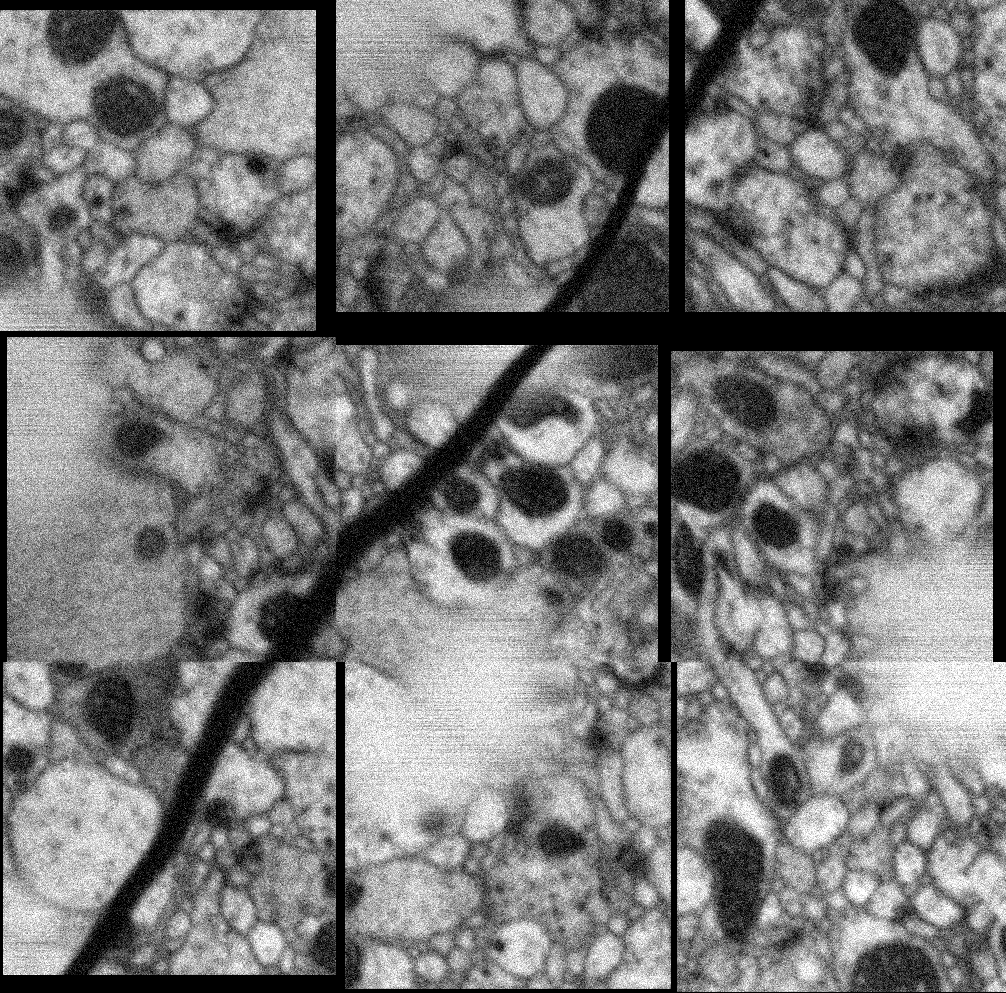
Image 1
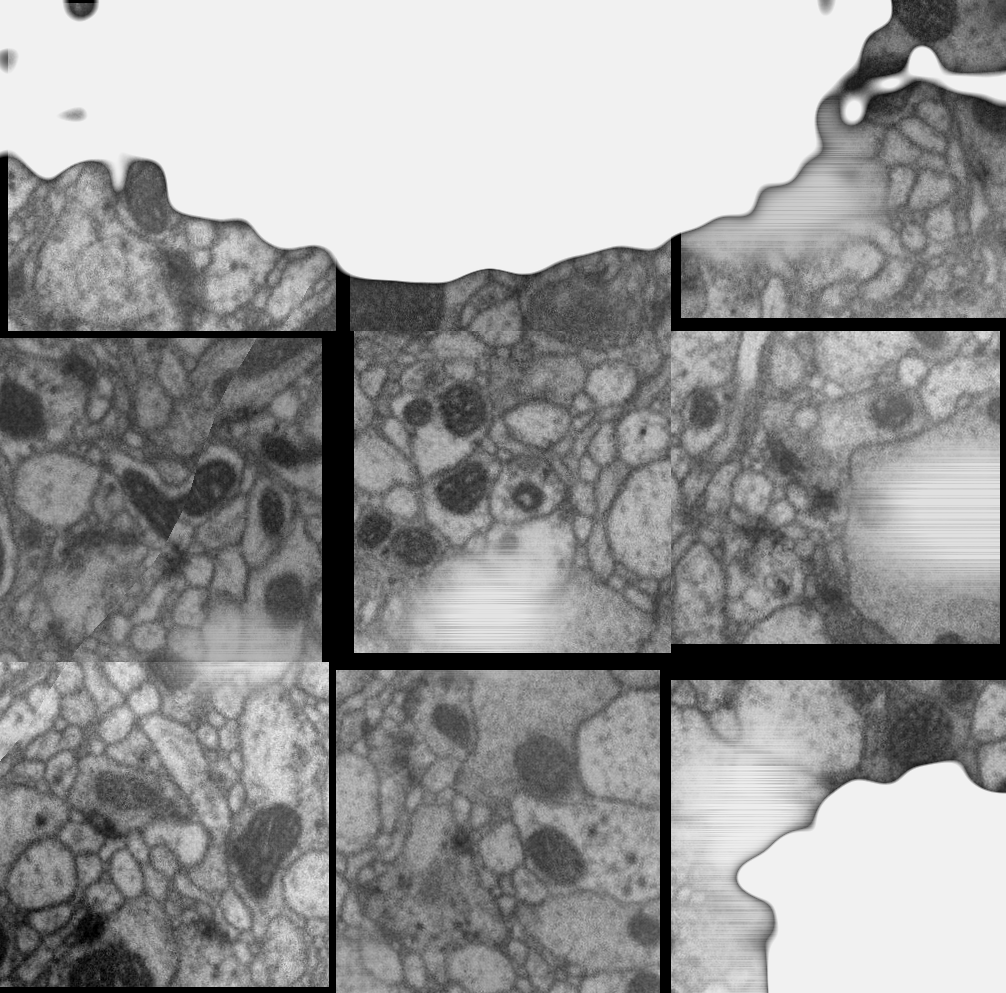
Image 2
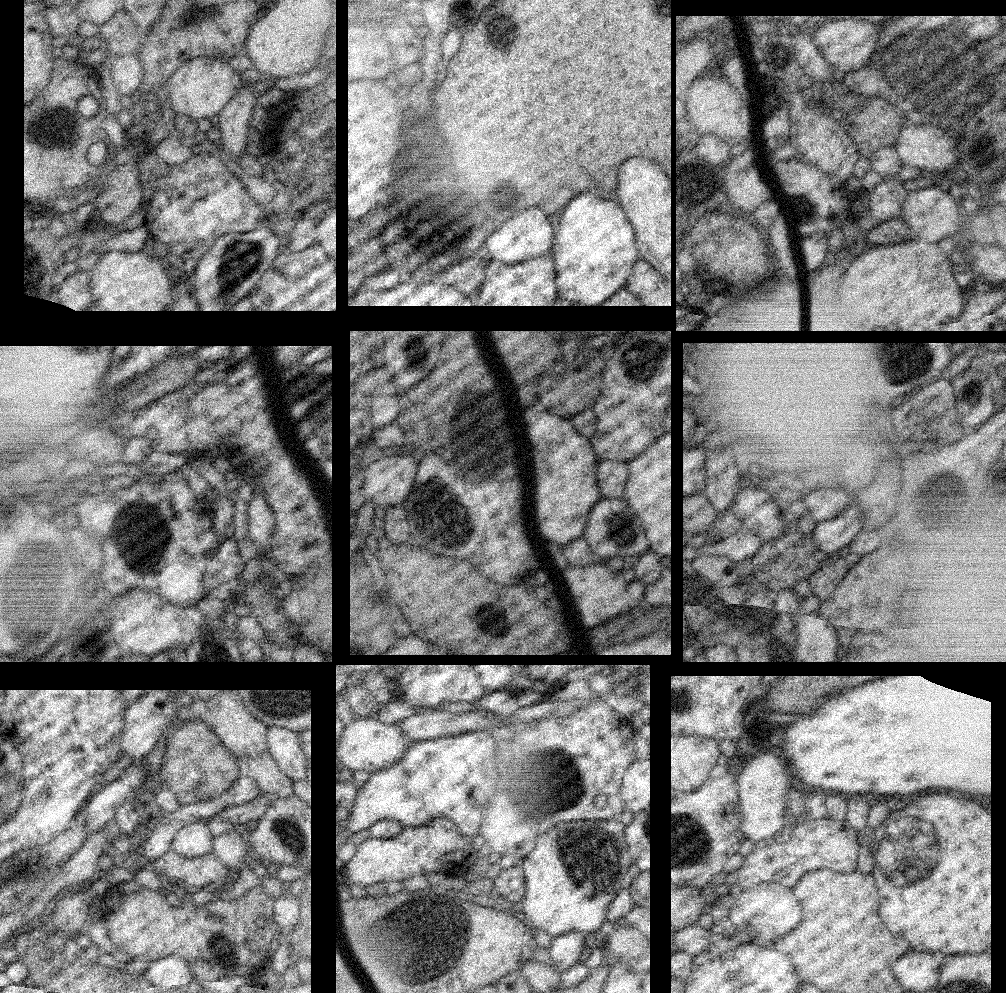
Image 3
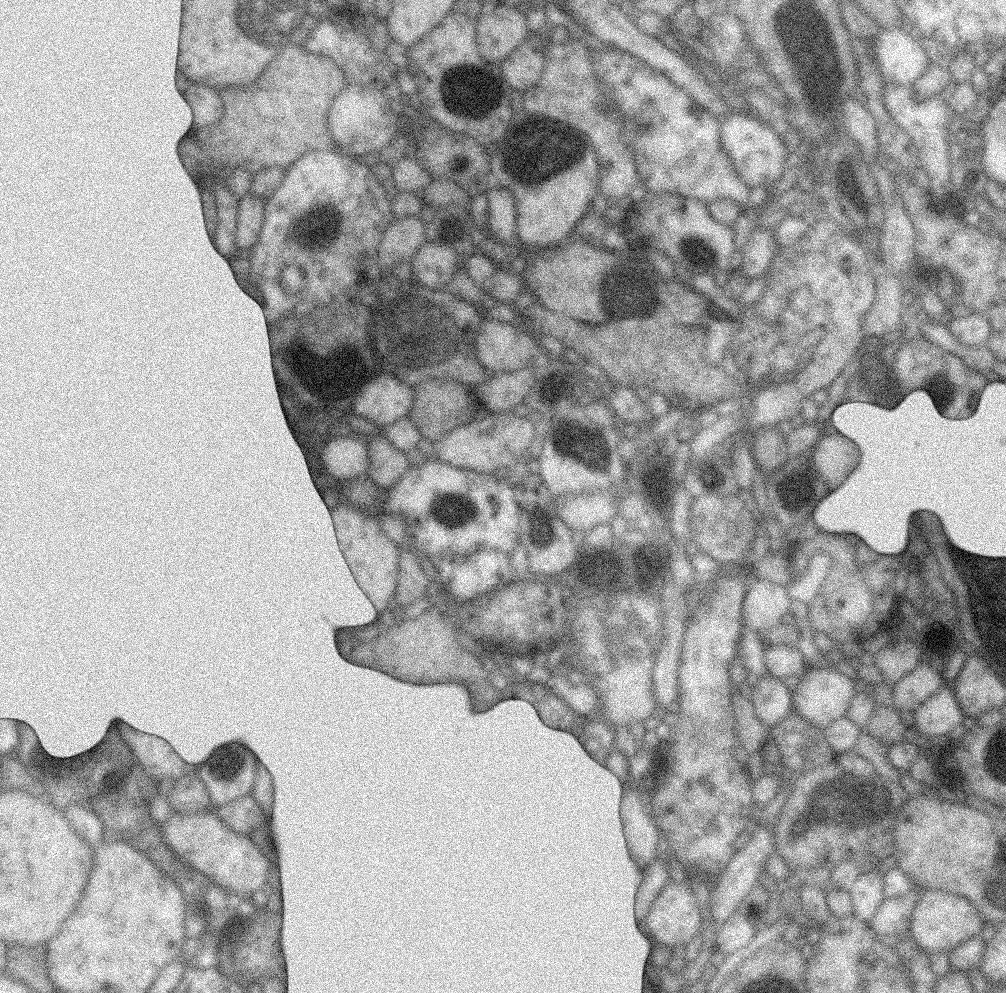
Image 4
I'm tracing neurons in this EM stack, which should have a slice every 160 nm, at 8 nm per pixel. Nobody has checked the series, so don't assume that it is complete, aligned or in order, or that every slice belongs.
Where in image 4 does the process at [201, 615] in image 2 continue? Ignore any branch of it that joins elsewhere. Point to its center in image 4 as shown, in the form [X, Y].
[767, 603]

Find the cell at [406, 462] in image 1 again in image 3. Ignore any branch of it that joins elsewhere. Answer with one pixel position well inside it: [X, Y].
[931, 214]

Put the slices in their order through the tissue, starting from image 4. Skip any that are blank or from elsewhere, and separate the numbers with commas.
4, 3, 2, 1

